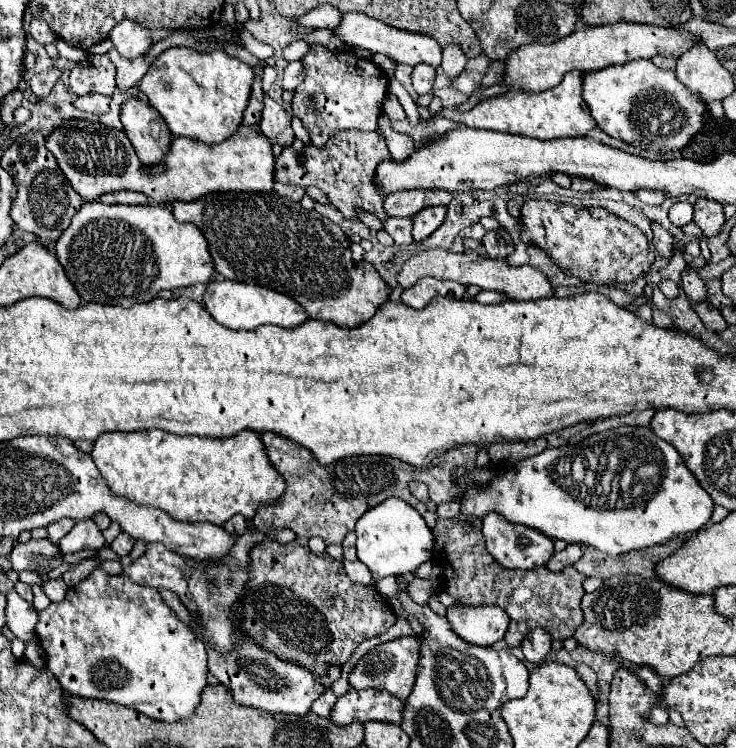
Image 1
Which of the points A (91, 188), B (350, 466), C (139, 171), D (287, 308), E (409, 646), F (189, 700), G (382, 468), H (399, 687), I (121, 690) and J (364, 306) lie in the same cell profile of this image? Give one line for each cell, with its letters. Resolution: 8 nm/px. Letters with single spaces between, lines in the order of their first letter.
A C
B G
D
E H
F I
J

